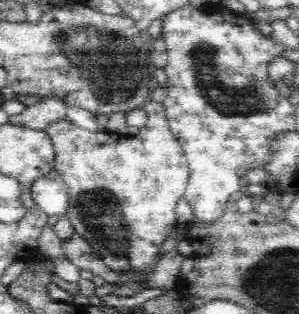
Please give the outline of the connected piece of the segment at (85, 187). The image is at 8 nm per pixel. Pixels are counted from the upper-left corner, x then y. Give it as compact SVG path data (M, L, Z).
M151 100L150 102L143 104L141 108L146 113L146 122L144 123L144 126L139 128L133 135L124 136L121 132L113 133L103 129L100 129L98 132L92 132L85 128L80 128L76 124L72 124L67 118L56 120L52 124L48 124L48 126L44 128L44 131L50 136L50 143L52 143L52 148L54 149L53 169L60 175L62 181L64 181L69 195L69 210L66 218L72 223L72 226L76 229L76 233L86 239L88 245L94 249L94 252L99 254L102 261L104 261L106 266L110 267L114 273L124 271L129 267L134 267L146 271L147 278L155 268L155 264L153 263L157 261L162 242L164 242L172 232L176 232L179 227L175 209L177 201L184 195L189 168L187 167L186 157L182 152L180 143L178 143L171 131L171 126L169 125L169 120L167 119L163 104Z

